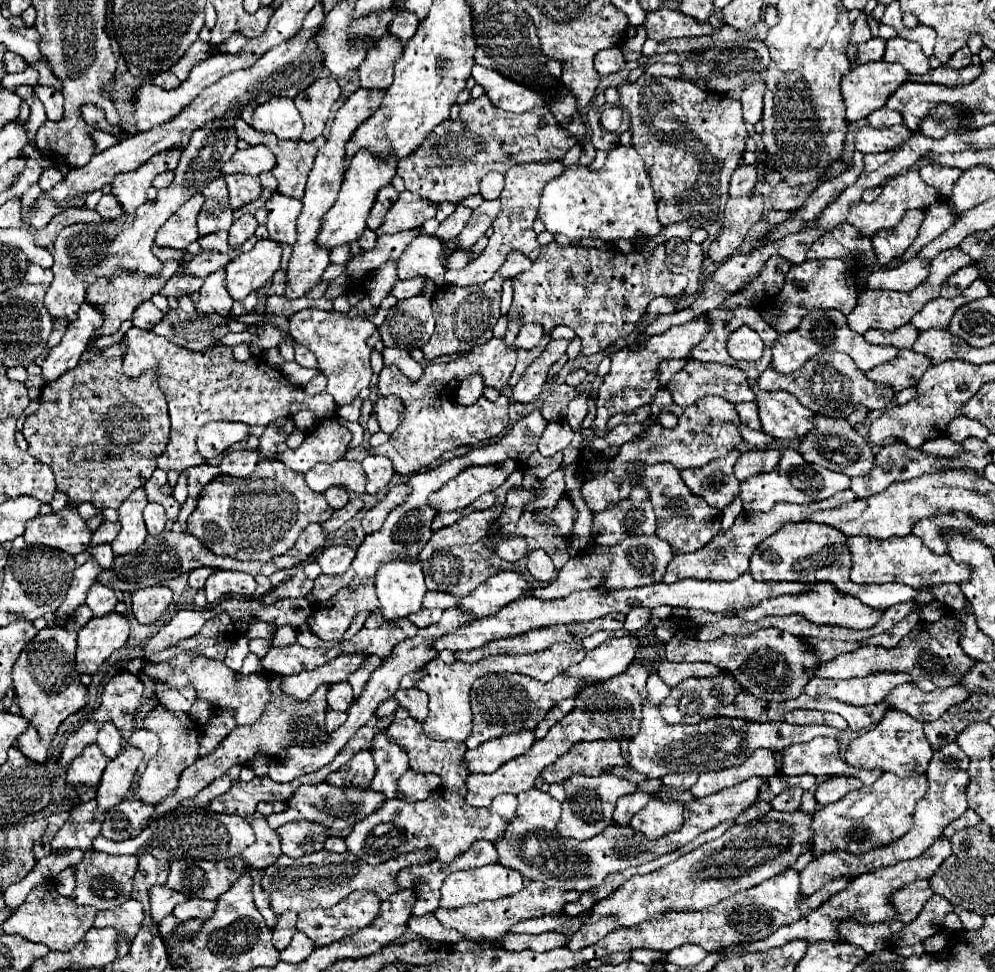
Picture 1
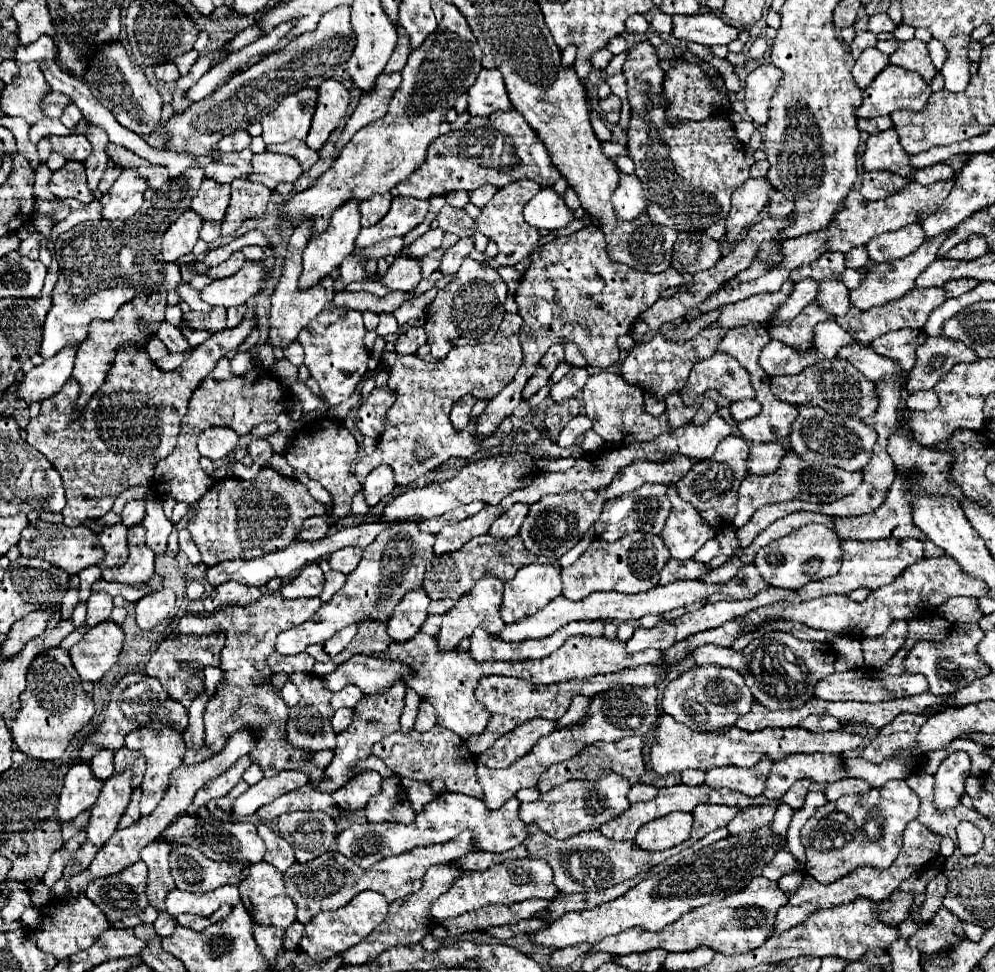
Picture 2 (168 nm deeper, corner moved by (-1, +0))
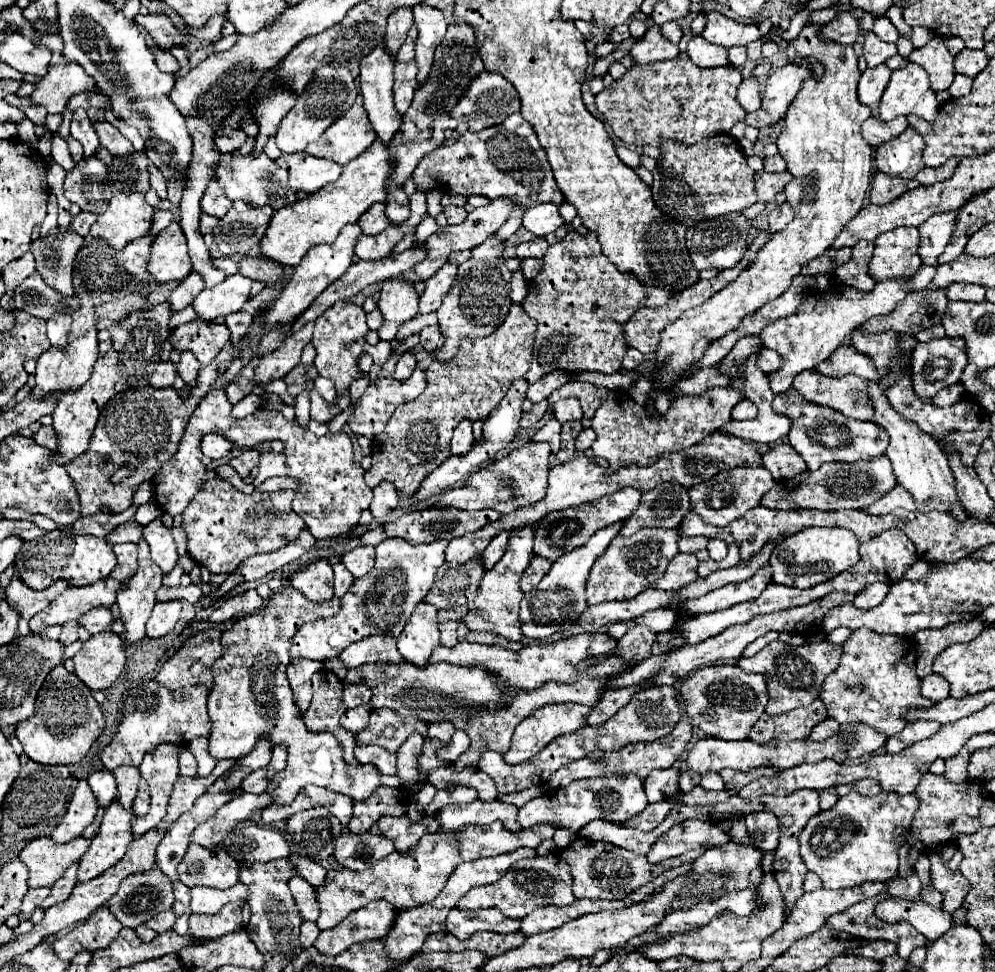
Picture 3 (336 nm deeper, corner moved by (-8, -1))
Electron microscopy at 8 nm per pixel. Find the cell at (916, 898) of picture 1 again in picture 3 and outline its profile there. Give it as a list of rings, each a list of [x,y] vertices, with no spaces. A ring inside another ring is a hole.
[[[930,854],[928,858],[932,862],[932,886],[944,896],[944,912],[952,914],[962,906],[972,886],[960,870],[948,870],[946,862],[938,854]]]

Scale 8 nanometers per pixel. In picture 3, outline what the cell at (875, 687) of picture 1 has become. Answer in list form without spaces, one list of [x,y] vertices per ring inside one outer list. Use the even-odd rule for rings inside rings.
[[[932,674],[932,676],[926,676],[924,682],[922,682],[922,696],[938,702],[938,700],[944,700],[950,696],[950,684],[944,676],[938,676],[938,674]]]

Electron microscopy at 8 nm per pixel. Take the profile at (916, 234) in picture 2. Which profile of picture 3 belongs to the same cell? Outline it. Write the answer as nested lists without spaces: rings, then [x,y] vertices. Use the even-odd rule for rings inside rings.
[[[896,228],[880,234],[868,274],[880,282],[888,278],[912,278],[920,270],[920,256],[916,256],[918,232],[916,228]]]

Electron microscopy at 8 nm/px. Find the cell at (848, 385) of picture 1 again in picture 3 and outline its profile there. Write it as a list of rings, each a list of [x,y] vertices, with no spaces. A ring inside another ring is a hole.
[[[816,370],[800,372],[792,384],[806,400],[820,406],[828,406],[848,418],[872,420],[872,404],[868,400],[866,380],[860,376],[842,376],[840,380],[828,380]]]

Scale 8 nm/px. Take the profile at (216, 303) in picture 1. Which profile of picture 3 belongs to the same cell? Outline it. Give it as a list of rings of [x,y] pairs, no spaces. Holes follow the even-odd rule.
[[[202,320],[182,324],[170,334],[172,348],[178,352],[190,350],[200,360],[202,366],[210,364],[228,340],[230,332],[226,324],[214,324]]]

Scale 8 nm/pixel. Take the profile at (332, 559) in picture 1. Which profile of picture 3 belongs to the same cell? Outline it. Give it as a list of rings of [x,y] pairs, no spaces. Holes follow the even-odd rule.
[[[358,546],[342,556],[342,564],[352,572],[354,578],[362,578],[374,566],[374,548]]]

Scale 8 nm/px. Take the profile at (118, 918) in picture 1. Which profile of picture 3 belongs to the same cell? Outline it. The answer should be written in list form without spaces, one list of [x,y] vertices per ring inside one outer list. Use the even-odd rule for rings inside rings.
[[[168,910],[168,912],[160,912],[160,916],[156,916],[156,932],[162,934],[162,932],[172,930],[174,922],[176,922],[176,916],[174,916],[172,910]]]

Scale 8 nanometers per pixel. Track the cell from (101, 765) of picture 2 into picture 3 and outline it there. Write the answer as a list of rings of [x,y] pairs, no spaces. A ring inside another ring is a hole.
[[[102,770],[102,772],[94,772],[88,778],[88,784],[98,800],[98,806],[110,806],[114,796],[116,796],[116,780],[112,776],[112,772]]]

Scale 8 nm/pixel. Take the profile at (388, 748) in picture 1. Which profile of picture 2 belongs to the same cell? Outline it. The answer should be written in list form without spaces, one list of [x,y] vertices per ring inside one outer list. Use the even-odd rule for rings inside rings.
[[[393,775],[381,781],[381,791],[369,799],[365,805],[365,817],[371,823],[397,821],[411,823],[415,811],[409,805],[409,799],[401,787],[401,777]]]

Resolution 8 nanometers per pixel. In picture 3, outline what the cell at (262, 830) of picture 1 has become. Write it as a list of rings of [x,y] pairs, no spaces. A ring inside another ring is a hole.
[[[292,854],[292,860],[296,860],[296,868],[298,868],[298,874],[310,882],[312,886],[320,888],[326,884],[326,868],[320,866],[318,862],[310,860],[310,858],[302,858],[302,856],[296,856]]]

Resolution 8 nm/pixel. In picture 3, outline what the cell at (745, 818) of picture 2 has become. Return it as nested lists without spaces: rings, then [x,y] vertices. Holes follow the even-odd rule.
[[[770,812],[748,814],[746,826],[748,826],[748,832],[752,836],[752,844],[758,850],[764,850],[764,852],[776,850],[778,836],[780,836],[780,828],[778,828],[780,824],[778,824],[776,816],[772,816]]]

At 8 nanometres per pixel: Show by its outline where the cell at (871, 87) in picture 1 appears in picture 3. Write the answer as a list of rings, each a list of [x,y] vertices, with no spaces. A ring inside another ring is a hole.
[[[908,62],[904,68],[894,70],[890,76],[890,82],[884,90],[882,102],[880,102],[880,118],[882,120],[892,120],[896,116],[908,116],[908,114],[916,114],[928,122],[932,122],[936,118],[940,110],[940,104],[936,100],[936,94],[930,88],[930,80],[926,70],[920,64],[912,64]]]

